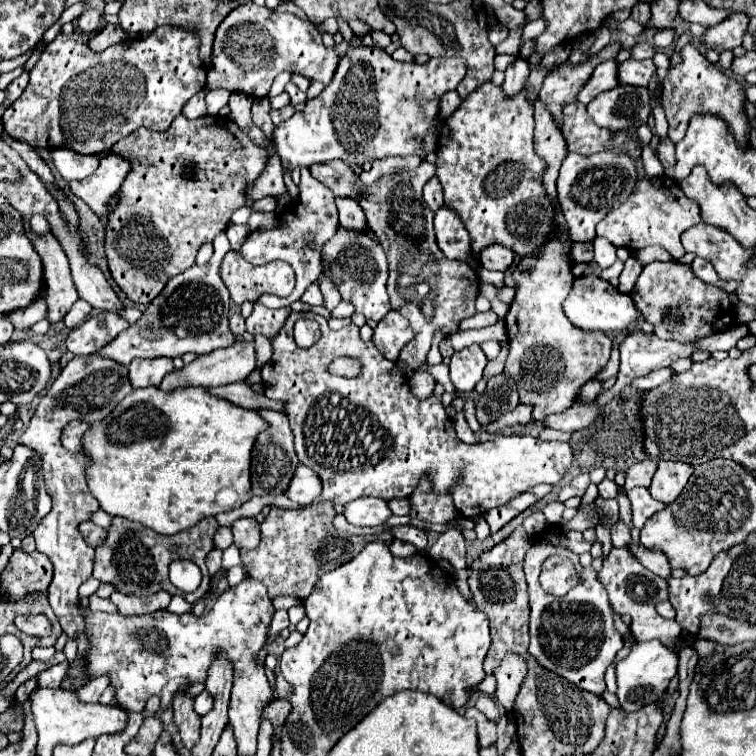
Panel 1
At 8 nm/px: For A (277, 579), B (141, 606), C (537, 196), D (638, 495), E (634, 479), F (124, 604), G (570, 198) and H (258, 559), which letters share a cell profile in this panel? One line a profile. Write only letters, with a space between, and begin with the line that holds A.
A H
B F
C
D
E
G

